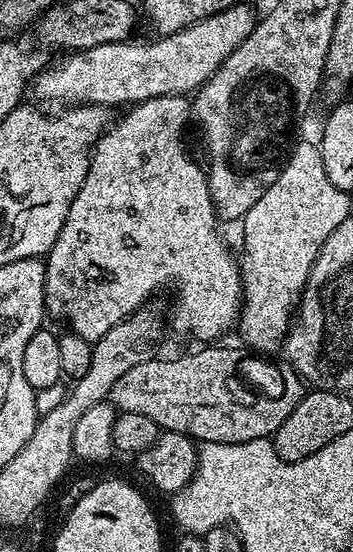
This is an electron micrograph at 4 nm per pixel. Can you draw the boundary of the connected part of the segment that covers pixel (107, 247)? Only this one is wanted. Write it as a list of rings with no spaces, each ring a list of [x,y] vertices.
[[[165,95],[164,97],[152,97],[143,103],[135,103],[129,108],[130,111],[122,120],[107,127],[106,132],[98,138],[94,146],[94,152],[90,154],[88,173],[84,177],[84,185],[80,185],[80,193],[72,201],[72,209],[68,209],[68,217],[64,221],[64,229],[60,229],[60,237],[56,237],[56,245],[52,245],[50,254],[45,256],[46,264],[46,310],[52,316],[63,319],[73,334],[84,337],[91,345],[112,325],[120,325],[133,315],[135,311],[145,308],[146,303],[153,297],[154,291],[161,289],[165,283],[174,283],[174,327],[182,335],[191,335],[202,345],[210,345],[218,339],[226,330],[237,324],[239,314],[242,310],[242,273],[239,260],[230,252],[228,244],[222,240],[218,232],[220,220],[214,209],[214,202],[210,196],[210,186],[206,180],[207,172],[202,171],[190,160],[191,152],[188,147],[178,147],[178,127],[182,127],[182,119],[189,119],[186,111],[192,106],[191,100],[184,95]]]

